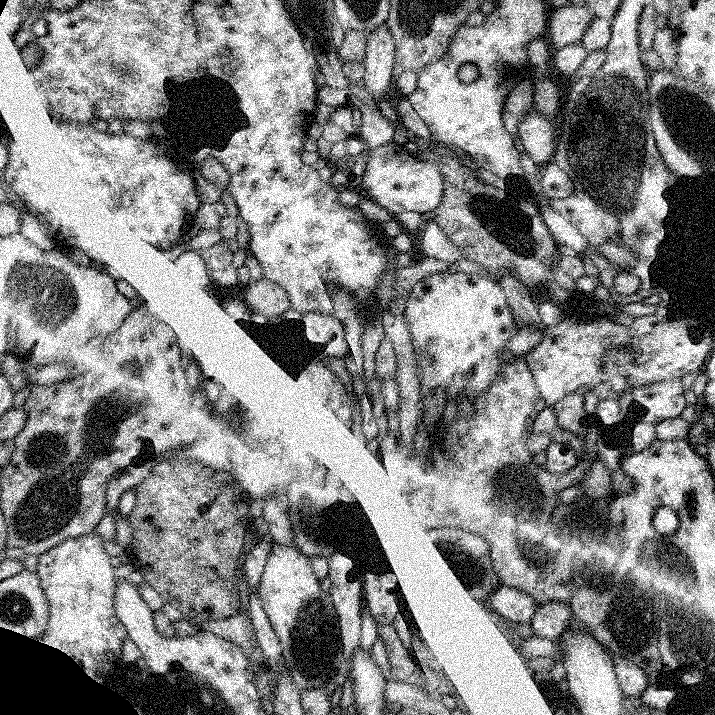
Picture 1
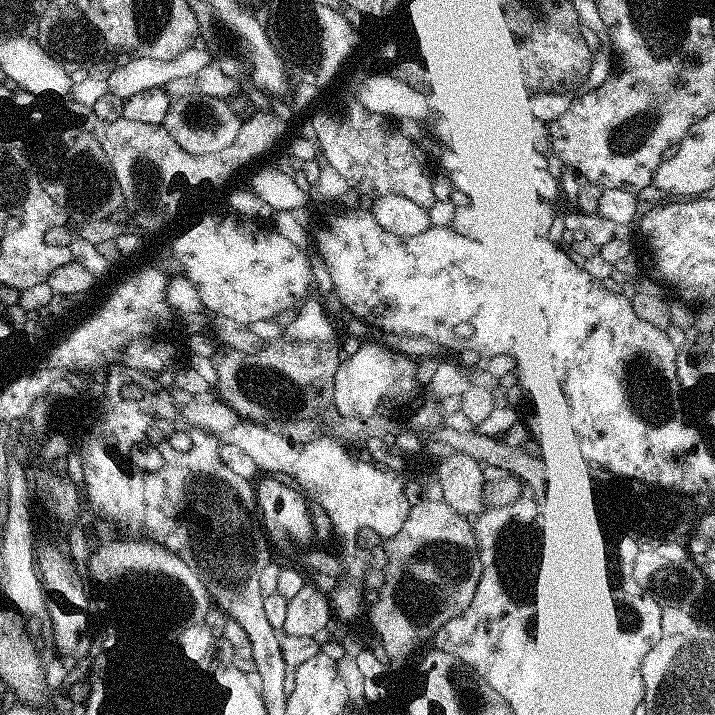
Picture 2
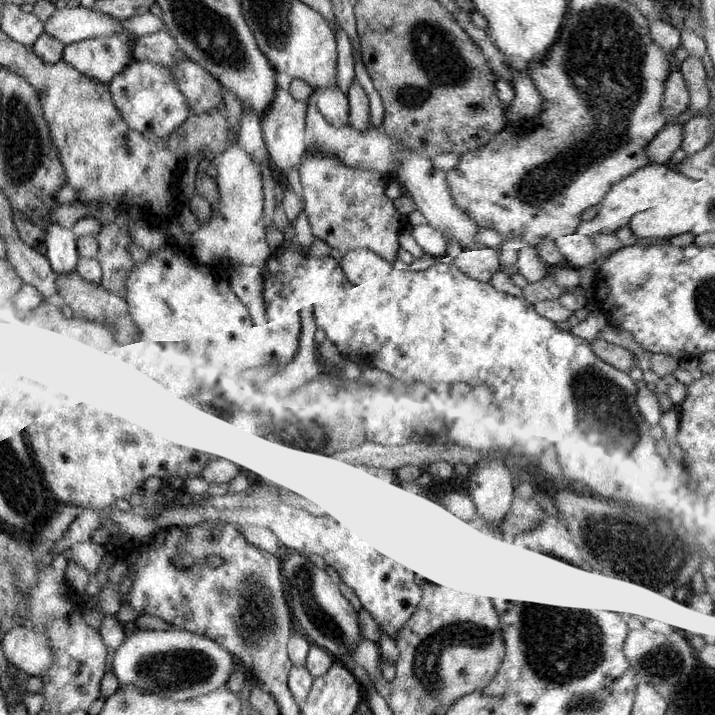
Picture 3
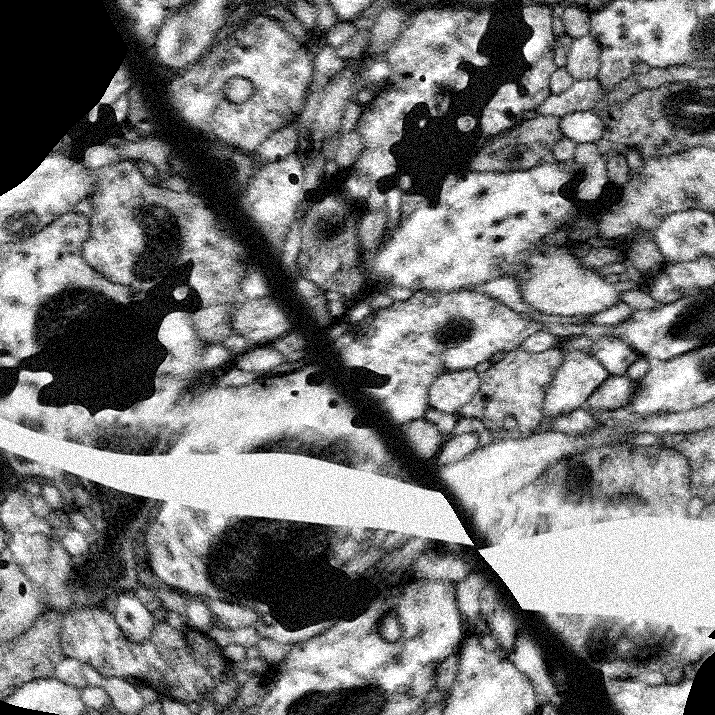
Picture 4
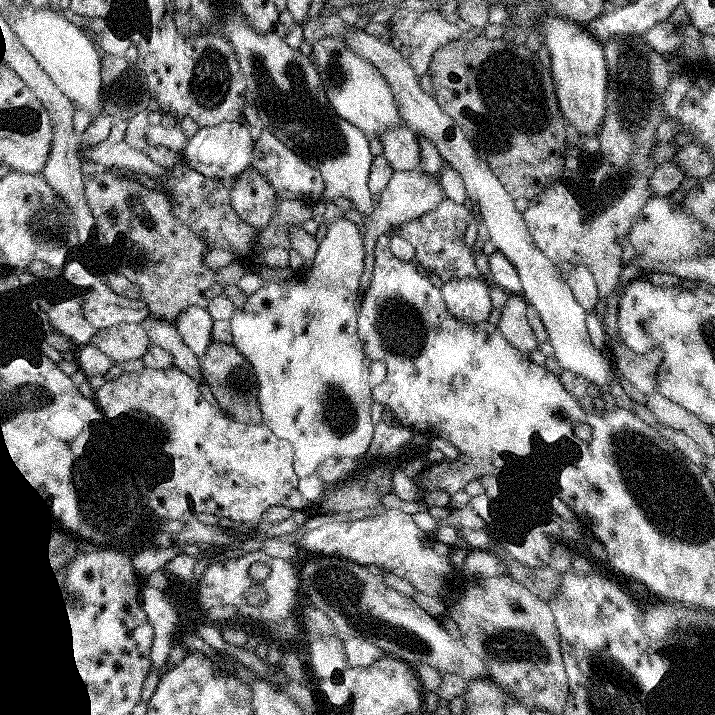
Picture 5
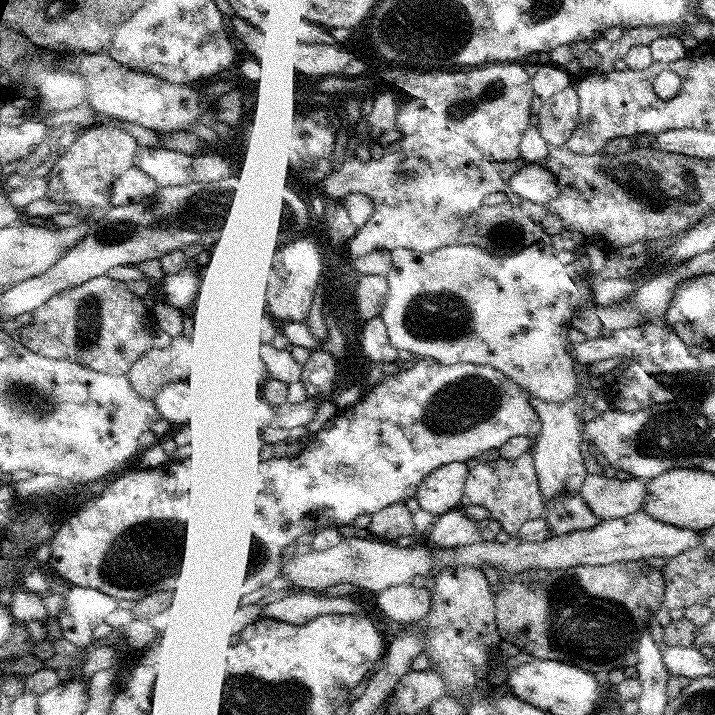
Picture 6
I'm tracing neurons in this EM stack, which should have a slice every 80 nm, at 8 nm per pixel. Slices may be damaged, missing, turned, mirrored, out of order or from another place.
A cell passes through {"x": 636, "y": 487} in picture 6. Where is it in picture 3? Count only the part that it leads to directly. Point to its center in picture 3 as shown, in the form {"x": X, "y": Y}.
{"x": 334, "y": 107}

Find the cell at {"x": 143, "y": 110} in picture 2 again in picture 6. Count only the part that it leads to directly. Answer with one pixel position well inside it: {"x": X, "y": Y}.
{"x": 696, "y": 310}

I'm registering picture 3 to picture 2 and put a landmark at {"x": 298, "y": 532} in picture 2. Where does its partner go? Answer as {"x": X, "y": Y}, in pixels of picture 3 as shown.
{"x": 326, "y": 611}

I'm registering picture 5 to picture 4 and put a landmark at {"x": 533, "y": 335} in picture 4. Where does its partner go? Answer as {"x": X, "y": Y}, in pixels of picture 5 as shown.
{"x": 391, "y": 253}

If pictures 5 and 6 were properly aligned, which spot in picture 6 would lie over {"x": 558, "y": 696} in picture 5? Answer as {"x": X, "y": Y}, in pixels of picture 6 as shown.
{"x": 37, "y": 343}

